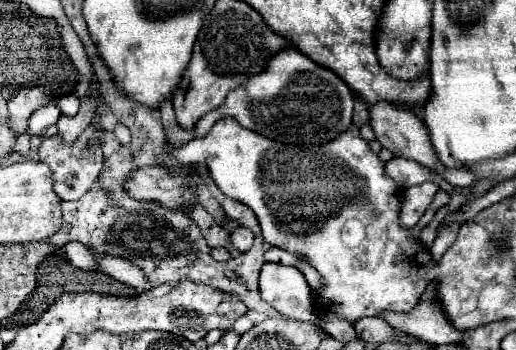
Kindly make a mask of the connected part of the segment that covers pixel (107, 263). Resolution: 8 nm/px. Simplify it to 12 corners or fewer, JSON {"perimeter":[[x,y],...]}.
{"perimeter":[[96,257],[102,271],[116,281],[148,291],[142,269],[116,257]]}

